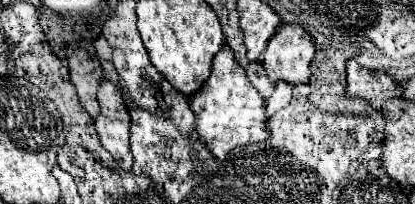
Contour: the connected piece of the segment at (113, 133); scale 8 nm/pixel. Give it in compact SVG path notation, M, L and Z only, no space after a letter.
M105 78L99 84L97 100L101 112L95 118L95 128L101 144L123 170L129 170L133 166L133 154L129 150L129 112L125 102L117 86Z

